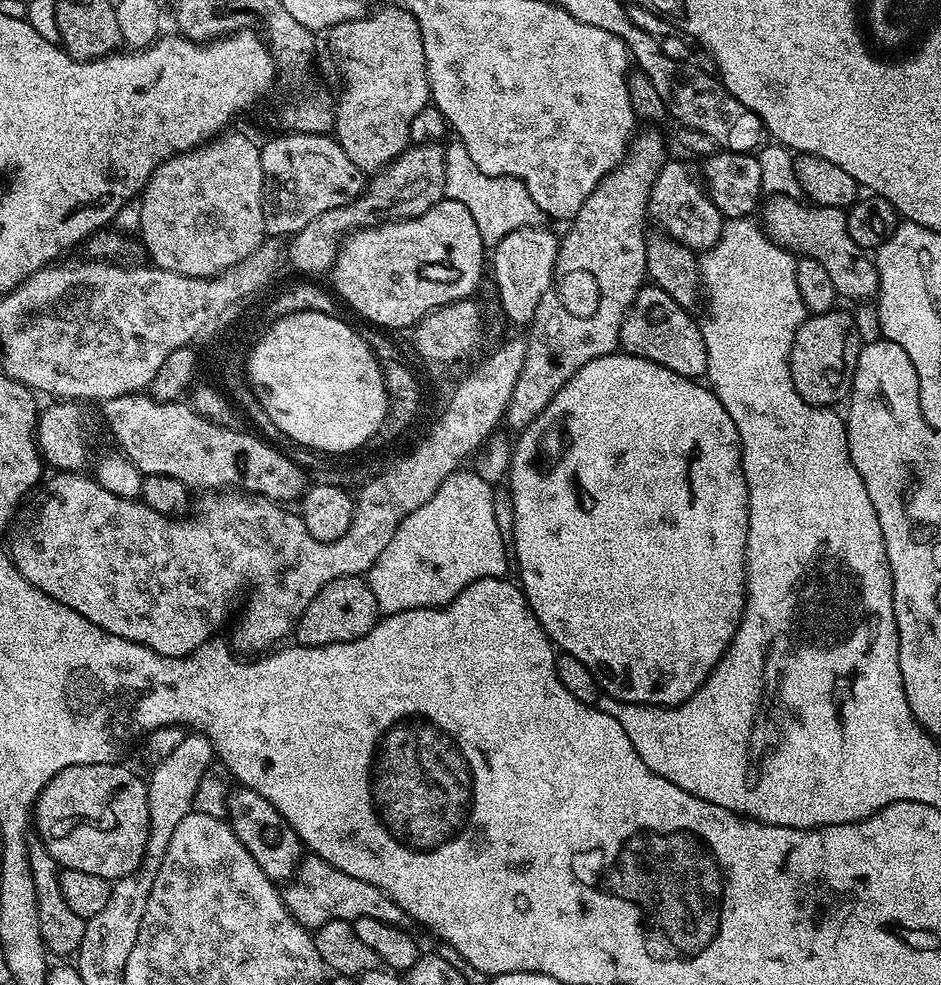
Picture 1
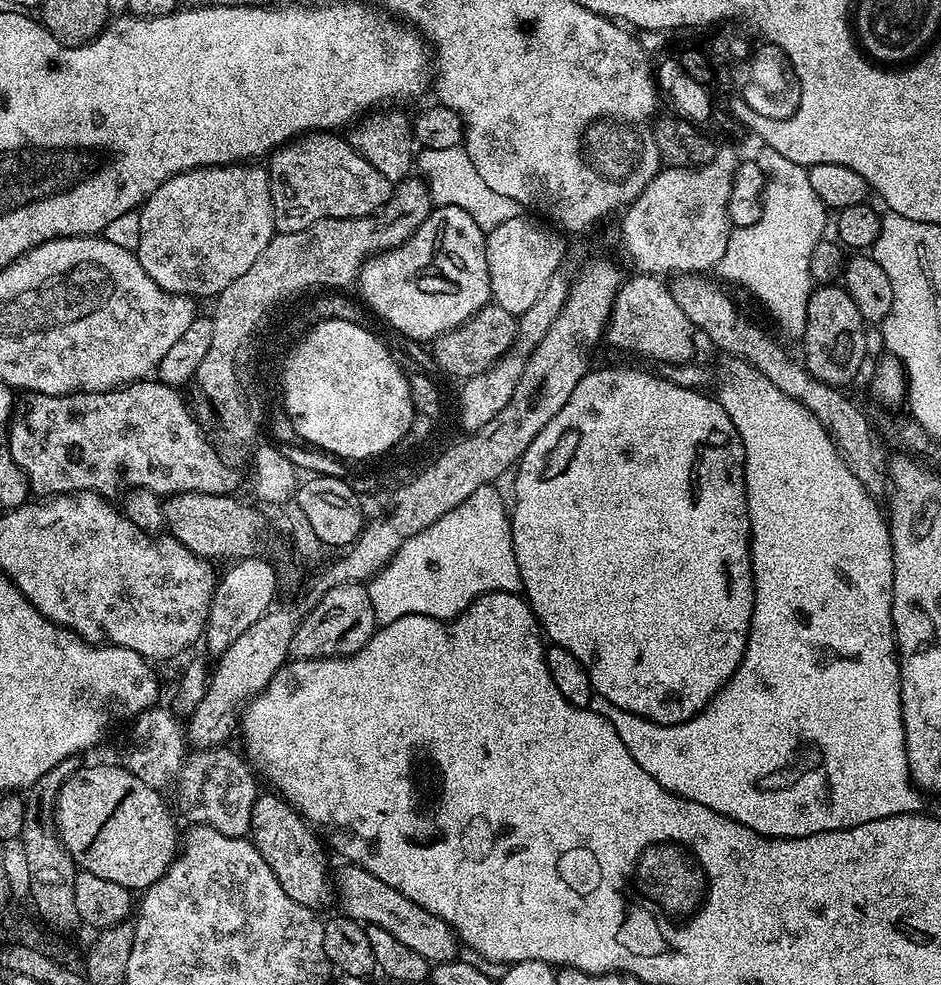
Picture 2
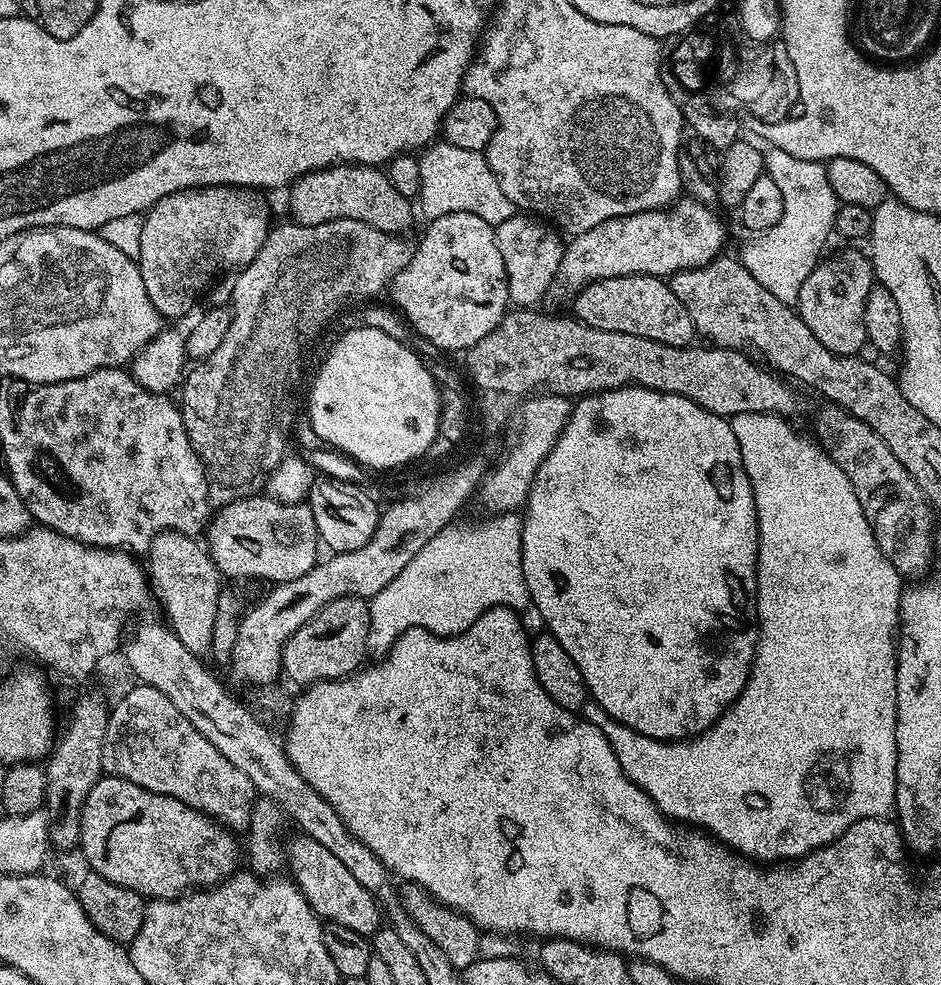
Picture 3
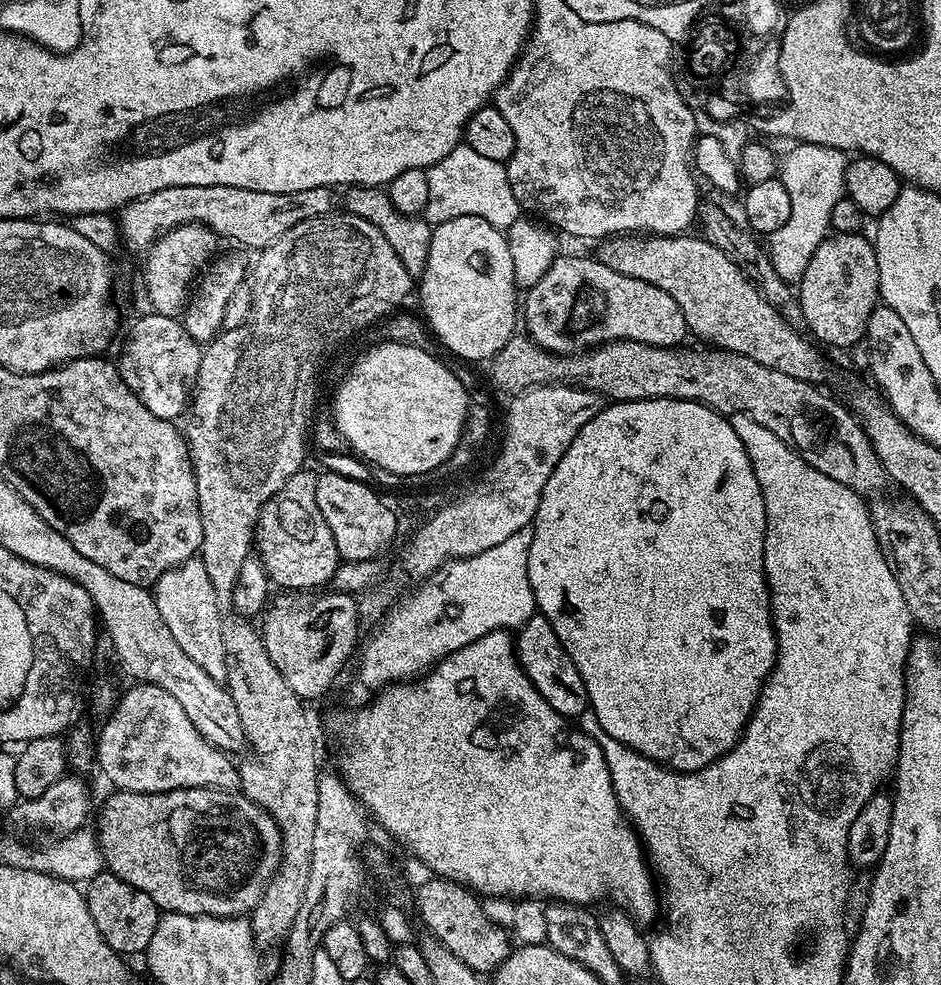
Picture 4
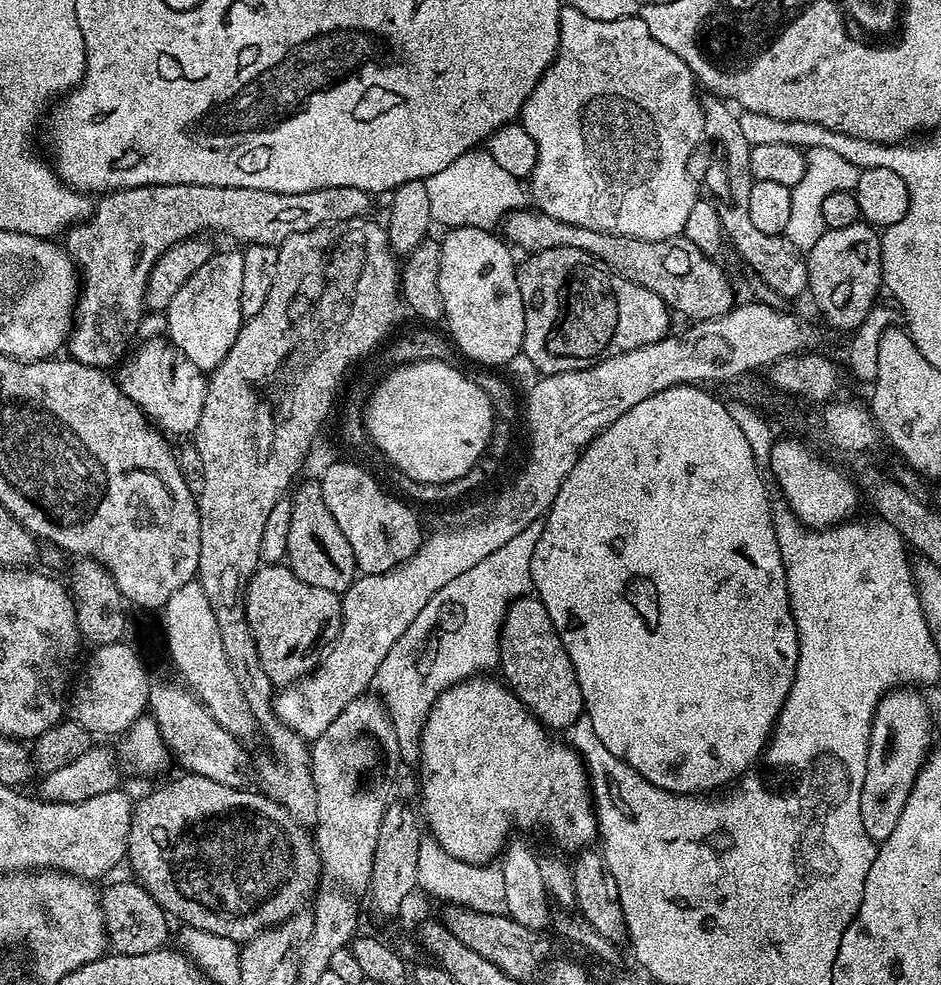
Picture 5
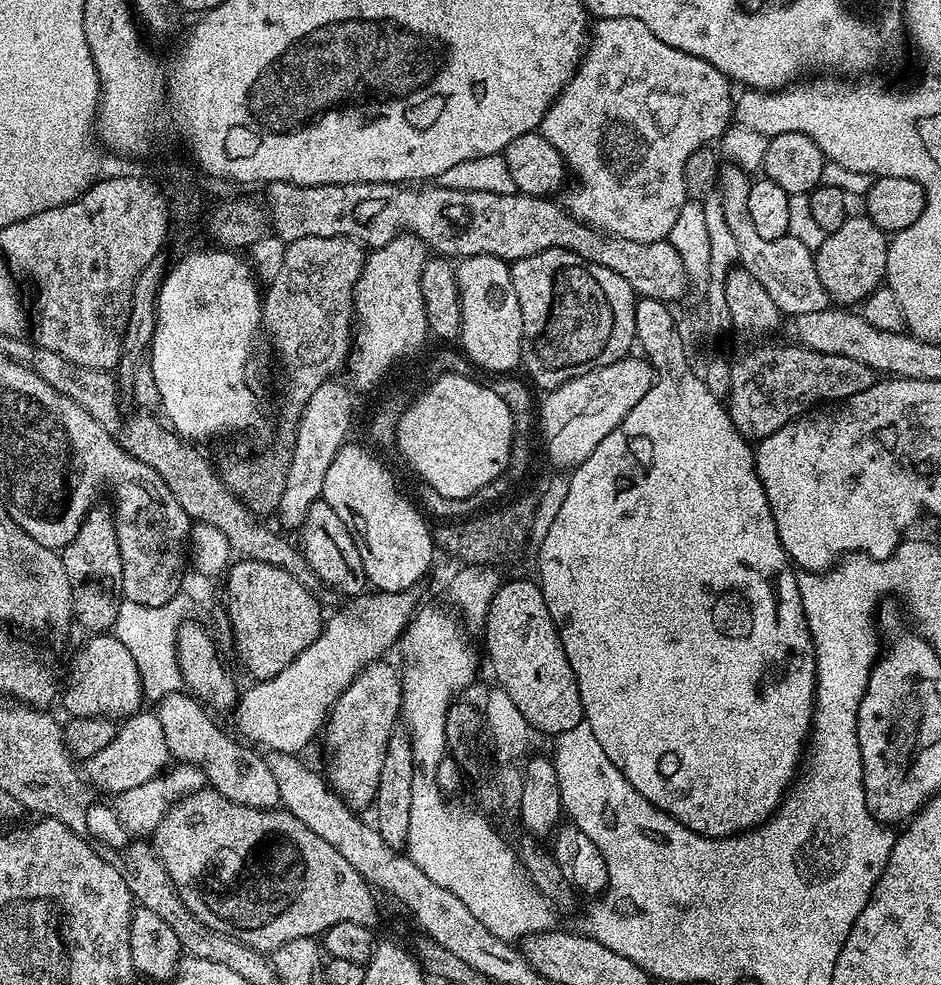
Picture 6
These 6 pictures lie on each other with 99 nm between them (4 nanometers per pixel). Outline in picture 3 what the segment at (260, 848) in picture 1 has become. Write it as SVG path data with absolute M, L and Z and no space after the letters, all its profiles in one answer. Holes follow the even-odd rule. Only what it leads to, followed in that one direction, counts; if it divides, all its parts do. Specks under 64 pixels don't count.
M296 834L292 841L287 841L286 868L292 871L292 883L321 921L347 926L369 938L382 926L382 908L375 893L366 890L341 859L334 858L334 854L330 854L330 850L314 837Z

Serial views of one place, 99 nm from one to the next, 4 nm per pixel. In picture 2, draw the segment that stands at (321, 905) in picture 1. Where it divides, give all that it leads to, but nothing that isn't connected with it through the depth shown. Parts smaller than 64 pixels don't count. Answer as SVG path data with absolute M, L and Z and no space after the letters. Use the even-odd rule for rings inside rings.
M345 863L343 867L337 872L335 869L334 872L334 896L335 899L340 899L339 911L343 915L358 920L365 926L381 928L394 934L398 942L410 946L410 950L418 950L418 954L422 954L422 958L426 958L429 965L435 966L457 959L456 931L442 917L438 914L430 914L430 910L422 910L418 902L410 902L406 894L394 890L394 886L386 886L382 878L374 878L370 870L349 863Z

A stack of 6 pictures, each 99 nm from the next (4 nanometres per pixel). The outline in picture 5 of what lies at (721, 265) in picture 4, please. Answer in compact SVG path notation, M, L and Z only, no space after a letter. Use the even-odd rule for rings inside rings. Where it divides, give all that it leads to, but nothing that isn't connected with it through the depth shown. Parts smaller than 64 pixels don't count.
M535 210L511 212L504 217L503 228L503 239L517 249L520 247L524 254L551 248L582 250L611 272L617 272L619 276L638 286L646 286L646 290L654 290L654 294L667 302L673 313L681 312L682 315L689 316L689 321L725 316L734 307L732 284L728 281L727 274L715 264L717 261L713 257L705 255L683 234L661 240L639 240L582 226L570 226Z

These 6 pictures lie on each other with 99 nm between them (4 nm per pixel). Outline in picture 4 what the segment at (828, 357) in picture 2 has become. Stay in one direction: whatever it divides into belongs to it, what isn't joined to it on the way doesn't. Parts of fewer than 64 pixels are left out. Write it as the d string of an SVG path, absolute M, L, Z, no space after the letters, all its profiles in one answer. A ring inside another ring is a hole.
M860 232L827 235L802 274L798 299L807 331L821 345L826 344L829 349L855 349L855 344L865 339L868 319L880 300L875 243Z

